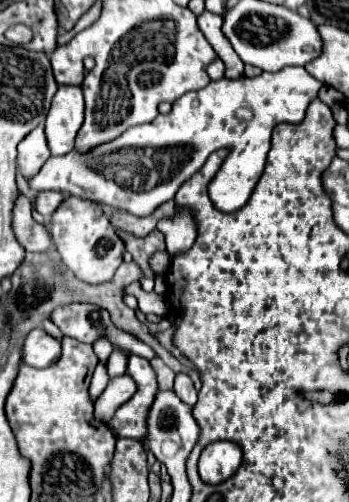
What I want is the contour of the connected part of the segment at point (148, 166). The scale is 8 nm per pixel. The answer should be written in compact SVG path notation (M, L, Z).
M305 67L261 73L253 79L223 77L211 81L205 89L179 97L167 115L127 129L117 141L109 141L109 145L101 145L93 153L79 155L71 151L61 157L49 157L39 173L29 179L29 189L51 189L65 195L89 197L135 217L147 217L159 205L171 201L179 187L203 167L213 151L229 147L229 157L209 183L209 197L215 209L225 213L237 211L247 203L263 173L273 127L283 121L303 121L305 109L317 97L319 89L321 83Z

